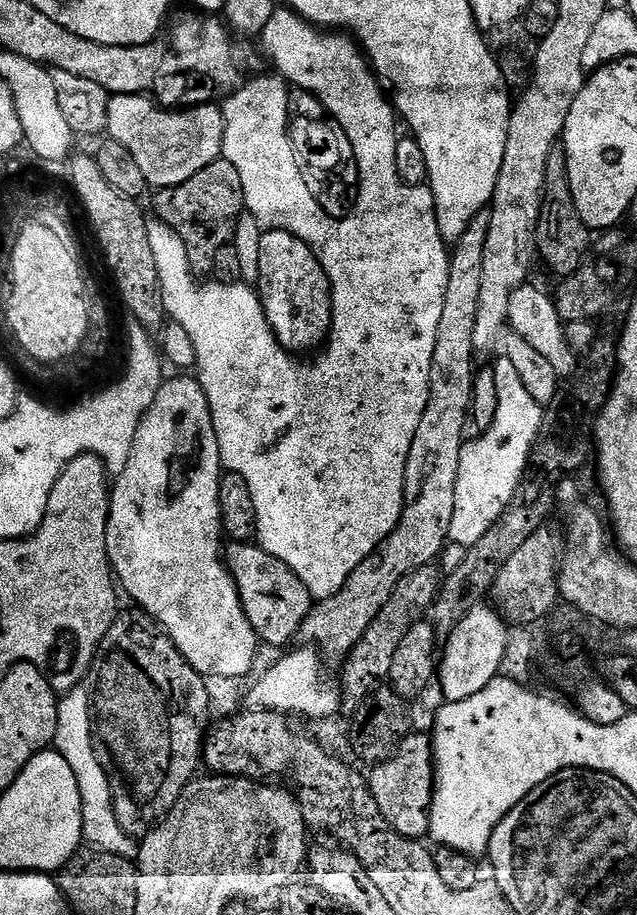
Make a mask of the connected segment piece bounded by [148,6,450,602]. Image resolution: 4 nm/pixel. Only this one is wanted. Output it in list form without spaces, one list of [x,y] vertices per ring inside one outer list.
[[[283,6],[277,7],[276,12],[270,18],[270,22],[266,22],[266,30],[258,38],[258,44],[261,44],[261,46],[264,47],[264,52],[272,59],[273,66],[276,67],[290,83],[297,84],[298,87],[305,88],[306,91],[312,92],[314,99],[321,100],[321,102],[324,103],[321,108],[308,108],[305,110],[304,116],[308,120],[292,120],[292,116],[299,114],[300,108],[298,105],[291,104],[291,102],[288,101],[288,92],[284,89],[283,82],[276,76],[260,76],[257,80],[249,79],[247,83],[237,88],[235,92],[231,93],[231,95],[225,99],[228,100],[225,104],[222,104],[222,111],[224,114],[223,155],[230,158],[234,170],[240,172],[242,190],[244,191],[244,206],[247,215],[256,219],[258,223],[260,223],[261,228],[265,230],[277,228],[278,230],[286,230],[290,234],[302,238],[302,242],[306,242],[306,246],[310,246],[310,250],[318,258],[318,262],[322,266],[322,270],[326,274],[326,278],[332,287],[332,328],[328,331],[328,338],[323,345],[322,350],[317,351],[315,355],[311,357],[311,359],[313,358],[312,364],[303,364],[303,362],[300,361],[303,359],[297,358],[291,352],[287,352],[285,348],[278,343],[276,336],[272,333],[272,327],[268,324],[268,319],[264,313],[264,305],[260,303],[260,297],[255,287],[249,286],[243,282],[239,284],[217,284],[215,282],[199,284],[199,282],[196,281],[199,280],[197,273],[193,272],[190,262],[186,258],[186,246],[178,238],[176,231],[173,230],[173,228],[167,227],[163,220],[152,218],[149,219],[148,222],[148,233],[150,234],[150,251],[153,252],[154,258],[156,259],[156,265],[160,271],[160,285],[164,291],[164,311],[171,317],[174,323],[178,326],[182,326],[182,330],[186,330],[186,334],[190,334],[190,342],[194,342],[194,354],[196,355],[194,372],[200,381],[202,390],[206,394],[206,402],[210,406],[210,414],[212,415],[212,421],[214,422],[214,434],[218,434],[218,450],[220,451],[221,465],[229,472],[242,474],[242,478],[246,478],[246,486],[250,486],[250,498],[254,502],[254,510],[258,514],[255,539],[258,541],[261,548],[264,548],[270,554],[274,554],[274,558],[286,562],[286,566],[290,566],[290,570],[294,570],[294,574],[298,574],[298,578],[302,578],[302,586],[306,586],[306,590],[310,590],[313,601],[319,602],[326,598],[330,598],[334,594],[345,591],[350,574],[355,568],[359,568],[360,563],[363,562],[364,559],[395,530],[397,522],[400,521],[400,515],[404,512],[404,471],[406,470],[406,458],[410,458],[410,442],[414,442],[414,434],[418,434],[418,422],[422,422],[422,414],[426,414],[428,387],[430,386],[430,362],[434,358],[434,338],[438,334],[438,322],[442,318],[442,302],[446,298],[450,248],[449,245],[444,243],[442,234],[438,230],[436,199],[434,198],[431,187],[425,186],[423,183],[421,183],[422,185],[404,184],[403,178],[400,177],[400,168],[396,165],[396,124],[398,125],[398,116],[390,103],[389,97],[386,95],[385,89],[370,71],[370,66],[362,55],[361,49],[357,47],[347,35],[333,34],[331,31],[321,30],[317,28],[316,25],[309,24],[307,20],[303,20],[297,12],[293,12],[292,9]]]

